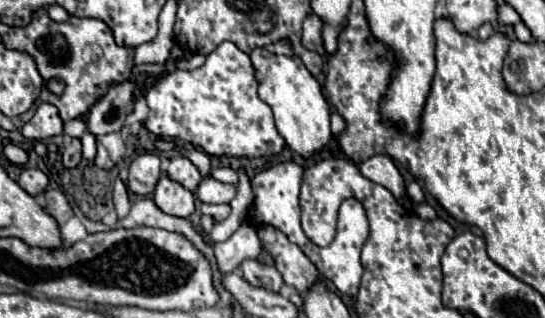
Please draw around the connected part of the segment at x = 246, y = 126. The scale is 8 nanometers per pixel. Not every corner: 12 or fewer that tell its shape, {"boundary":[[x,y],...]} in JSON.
{"boundary":[[220,44],[148,92],[146,128],[210,156],[286,140],[250,56]]}

